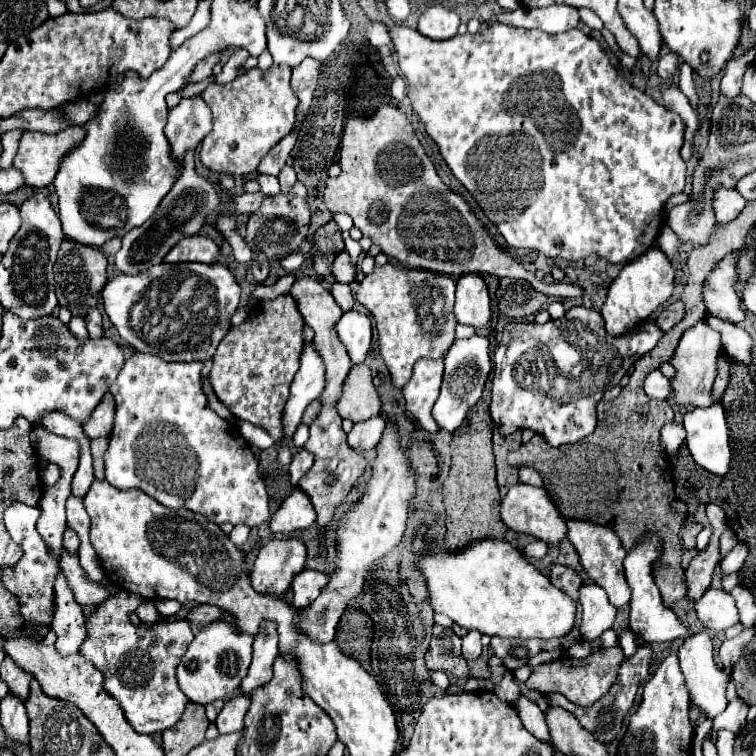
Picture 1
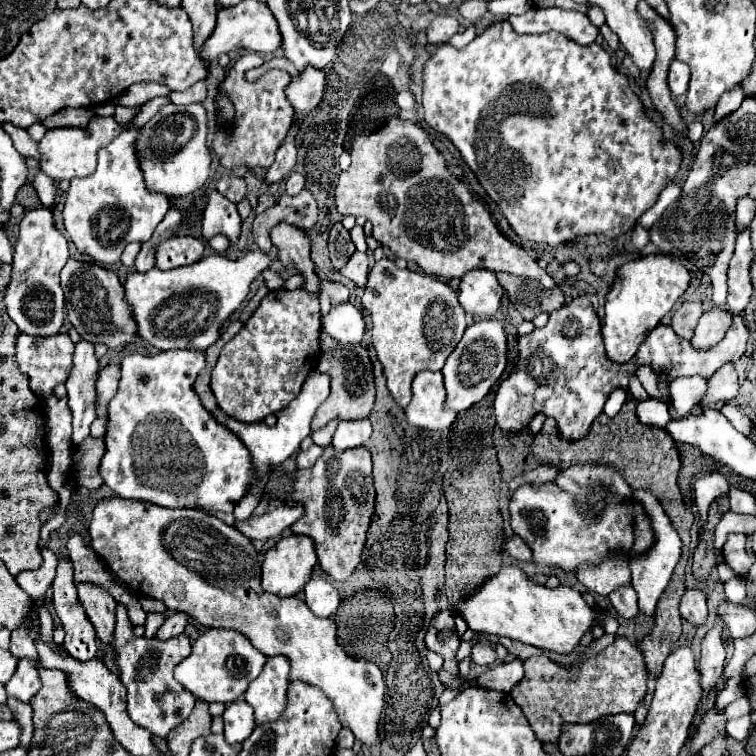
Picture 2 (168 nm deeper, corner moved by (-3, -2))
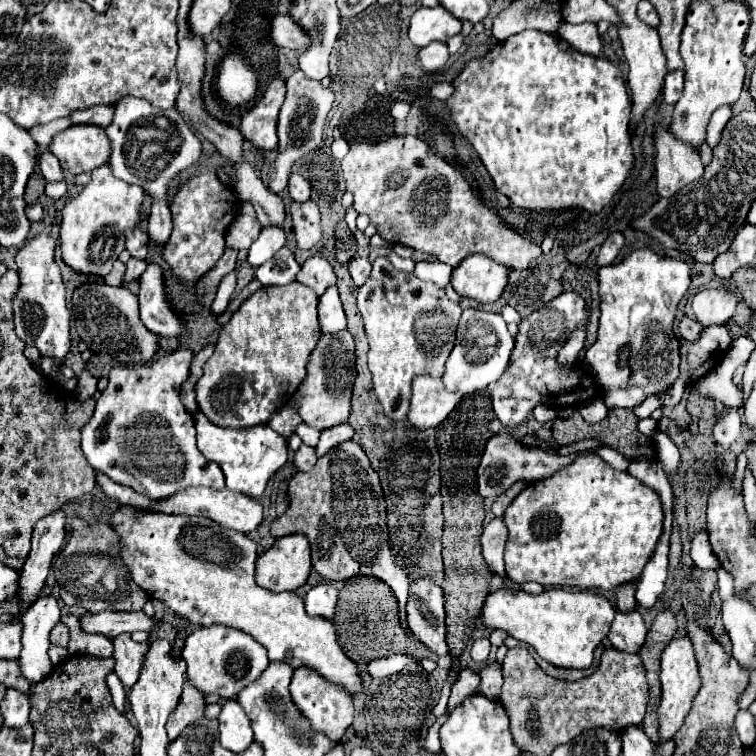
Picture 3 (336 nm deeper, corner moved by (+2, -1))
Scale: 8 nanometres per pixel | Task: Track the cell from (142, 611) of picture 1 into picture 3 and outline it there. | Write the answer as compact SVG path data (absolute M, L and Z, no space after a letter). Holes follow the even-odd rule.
M74 518L70 538L54 558L54 574L60 584L60 598L70 606L82 606L90 614L98 614L104 610L142 610L148 600L148 594L130 578L130 572L118 554L118 536L108 526L108 522L86 524L82 518ZM104 572L106 582L98 582Z

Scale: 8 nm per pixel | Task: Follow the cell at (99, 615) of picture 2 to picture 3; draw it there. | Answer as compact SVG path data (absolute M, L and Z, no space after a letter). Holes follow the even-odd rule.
M120 634L112 638L112 658L114 658L114 672L122 680L124 686L132 686L138 680L138 670L142 666L142 654L146 654L144 644L136 644L130 634Z

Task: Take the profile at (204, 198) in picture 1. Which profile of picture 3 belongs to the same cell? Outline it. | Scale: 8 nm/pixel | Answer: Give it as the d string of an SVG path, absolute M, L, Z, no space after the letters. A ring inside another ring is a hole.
M130 258L128 264L126 264L126 274L124 274L124 282L128 280L134 280L134 278L140 278L140 274L146 270L146 262L144 260L136 260L136 258Z

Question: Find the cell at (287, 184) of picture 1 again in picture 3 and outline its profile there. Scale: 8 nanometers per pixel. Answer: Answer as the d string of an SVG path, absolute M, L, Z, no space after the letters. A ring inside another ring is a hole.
M290 174L288 190L290 190L290 198L296 202L304 202L310 198L310 184L300 174Z

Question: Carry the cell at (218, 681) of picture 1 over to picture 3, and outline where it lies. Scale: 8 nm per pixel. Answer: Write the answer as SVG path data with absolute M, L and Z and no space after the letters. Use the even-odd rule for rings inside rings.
M214 624L208 628L196 628L182 648L182 658L188 664L188 680L202 694L218 694L224 700L238 696L242 688L254 682L266 668L268 656L262 644L258 644L248 634L234 630L230 626Z

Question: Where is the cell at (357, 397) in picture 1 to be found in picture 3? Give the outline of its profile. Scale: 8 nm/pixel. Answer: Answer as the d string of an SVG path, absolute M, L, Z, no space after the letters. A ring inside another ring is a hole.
M342 330L338 334L326 334L320 338L318 346L310 354L308 374L298 388L302 394L300 418L318 430L332 428L336 424L344 424L350 418L350 400L356 380L356 354L354 354L354 338L350 332Z

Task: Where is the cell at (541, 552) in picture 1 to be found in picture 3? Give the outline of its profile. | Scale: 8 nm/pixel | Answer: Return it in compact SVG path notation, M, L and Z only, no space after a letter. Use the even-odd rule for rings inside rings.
M494 518L482 532L482 554L494 574L504 576L504 546L508 530L502 518Z

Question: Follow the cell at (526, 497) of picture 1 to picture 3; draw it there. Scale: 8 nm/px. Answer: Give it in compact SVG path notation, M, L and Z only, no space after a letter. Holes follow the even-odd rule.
M592 454L580 456L566 470L526 486L504 514L508 528L506 542L506 576L518 584L534 580L542 586L578 586L612 590L618 584L634 582L662 534L662 504L654 490L642 486L628 472L610 468L604 460Z

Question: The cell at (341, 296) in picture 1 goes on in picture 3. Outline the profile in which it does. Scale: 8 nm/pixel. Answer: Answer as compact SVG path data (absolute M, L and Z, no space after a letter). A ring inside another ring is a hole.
M314 256L314 258L308 258L304 264L302 264L302 270L298 272L296 280L300 284L306 284L310 286L317 296L320 297L330 286L336 284L336 276L332 272L332 266L328 260L320 258L320 256Z

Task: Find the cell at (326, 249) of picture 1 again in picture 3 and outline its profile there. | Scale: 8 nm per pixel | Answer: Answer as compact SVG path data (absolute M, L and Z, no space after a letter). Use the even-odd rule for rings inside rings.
M338 222L336 226L336 260L340 264L348 264L356 254L356 238L350 234L346 222Z

